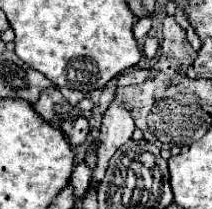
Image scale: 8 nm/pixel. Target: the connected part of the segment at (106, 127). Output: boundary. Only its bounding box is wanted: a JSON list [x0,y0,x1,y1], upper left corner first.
[91,99,135,185]

